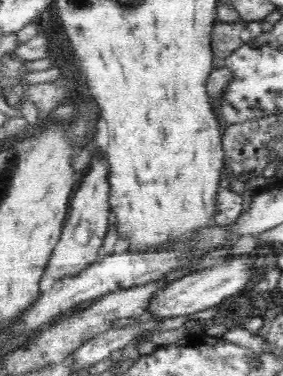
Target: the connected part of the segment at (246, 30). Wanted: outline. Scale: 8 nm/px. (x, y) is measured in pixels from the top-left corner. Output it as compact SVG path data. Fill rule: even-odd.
M240 18L230 23L218 21L211 36L213 56L225 59L240 46L252 42L262 33L263 23L264 20L246 22Z

